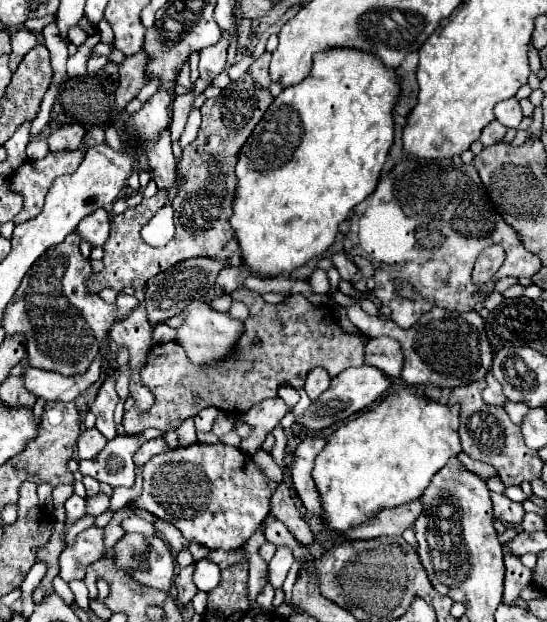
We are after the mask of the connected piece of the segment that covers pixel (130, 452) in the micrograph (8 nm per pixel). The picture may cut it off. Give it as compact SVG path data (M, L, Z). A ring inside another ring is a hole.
M148 429L138 435L118 435L106 443L96 459L80 461L80 473L98 479L100 483L108 483L112 487L132 487L134 485L134 453L142 443L158 437L160 431Z

